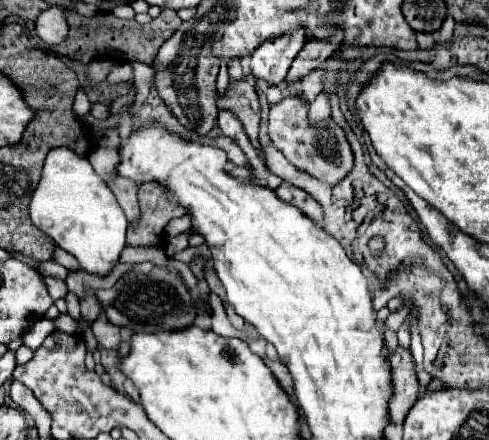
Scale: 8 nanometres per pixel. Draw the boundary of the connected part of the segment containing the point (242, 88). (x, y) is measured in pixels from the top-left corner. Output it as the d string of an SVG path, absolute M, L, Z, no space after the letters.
M244 76L240 80L228 82L226 94L218 94L218 108L232 110L244 124L246 134L252 140L252 146L258 148L258 122L260 122L260 106L254 86Z

